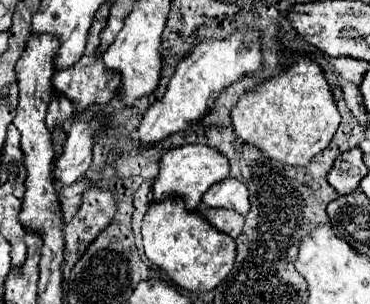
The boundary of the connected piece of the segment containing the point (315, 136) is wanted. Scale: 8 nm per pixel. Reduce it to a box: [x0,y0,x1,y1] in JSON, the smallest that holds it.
[231,57,341,165]

